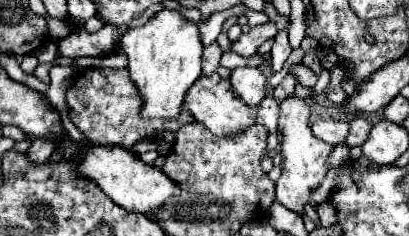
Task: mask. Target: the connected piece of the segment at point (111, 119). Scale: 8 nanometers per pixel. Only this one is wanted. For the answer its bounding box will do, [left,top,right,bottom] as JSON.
[66,69,194,149]

